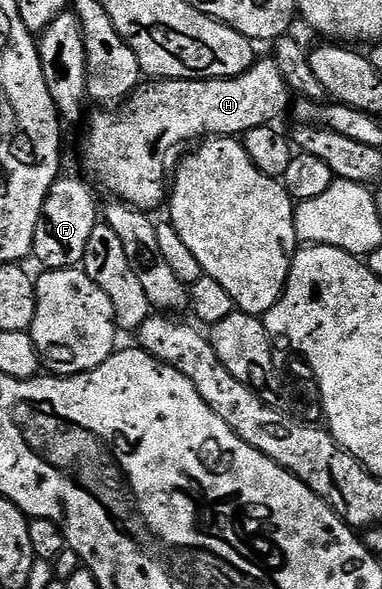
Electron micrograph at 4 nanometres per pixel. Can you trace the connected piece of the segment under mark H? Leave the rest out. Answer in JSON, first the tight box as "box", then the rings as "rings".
{"box":[86,57,292,212],"rings":[[[259,57],[250,69],[245,70],[240,76],[235,78],[212,78],[209,80],[154,80],[149,83],[151,86],[143,85],[134,91],[128,99],[126,111],[117,118],[114,114],[94,114],[90,118],[90,127],[86,130],[86,170],[107,190],[110,194],[119,194],[121,201],[131,208],[137,208],[143,212],[154,212],[158,205],[165,203],[168,198],[167,187],[162,187],[162,181],[166,178],[166,158],[165,154],[169,152],[173,146],[178,146],[181,142],[190,142],[193,138],[197,140],[205,139],[207,136],[245,136],[249,130],[268,126],[277,123],[277,118],[282,113],[287,113],[288,107],[292,102],[290,89],[286,87],[284,76],[280,72],[280,68],[275,64],[273,57]]]}

